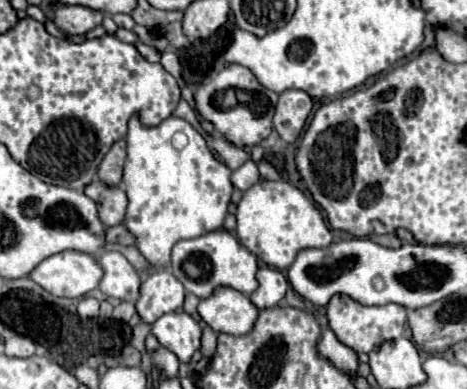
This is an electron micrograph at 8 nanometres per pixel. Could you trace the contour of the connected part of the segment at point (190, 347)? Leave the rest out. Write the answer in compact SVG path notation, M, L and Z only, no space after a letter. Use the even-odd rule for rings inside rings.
M187 312L163 314L153 324L153 334L163 348L179 358L179 362L189 362L201 346L201 326Z

